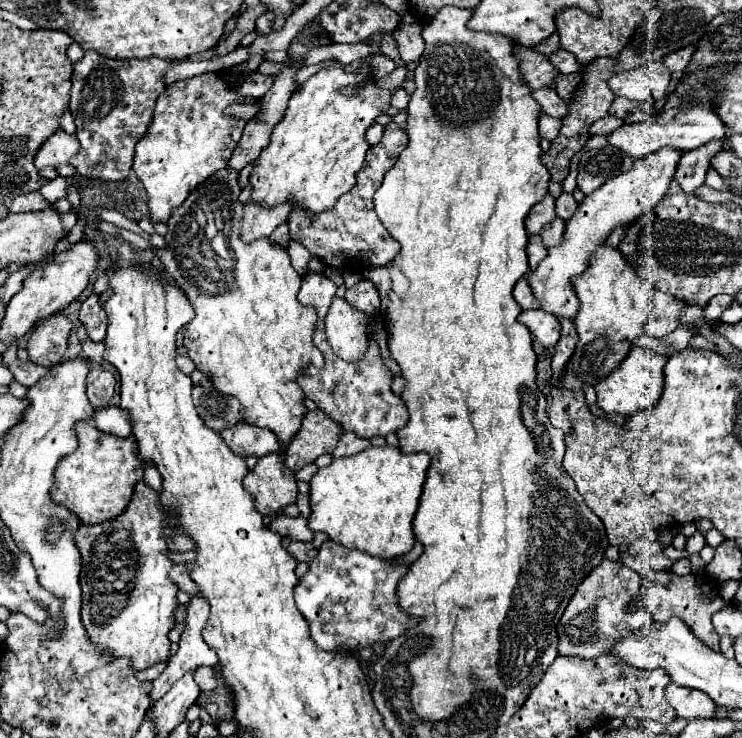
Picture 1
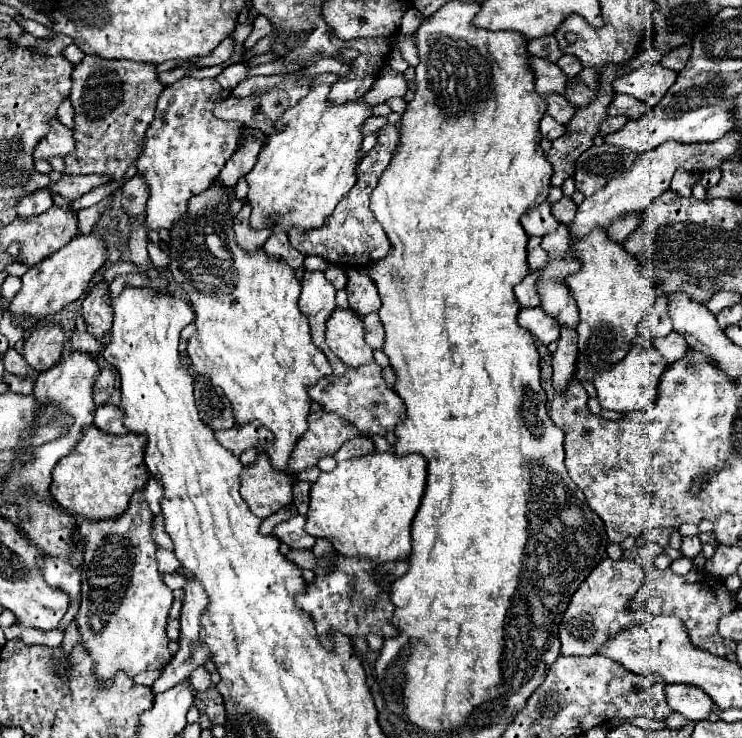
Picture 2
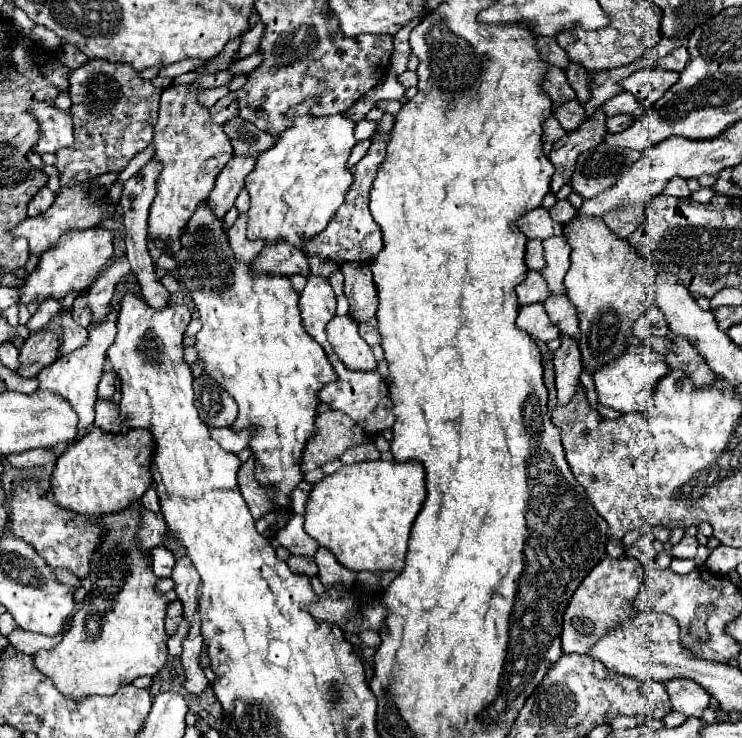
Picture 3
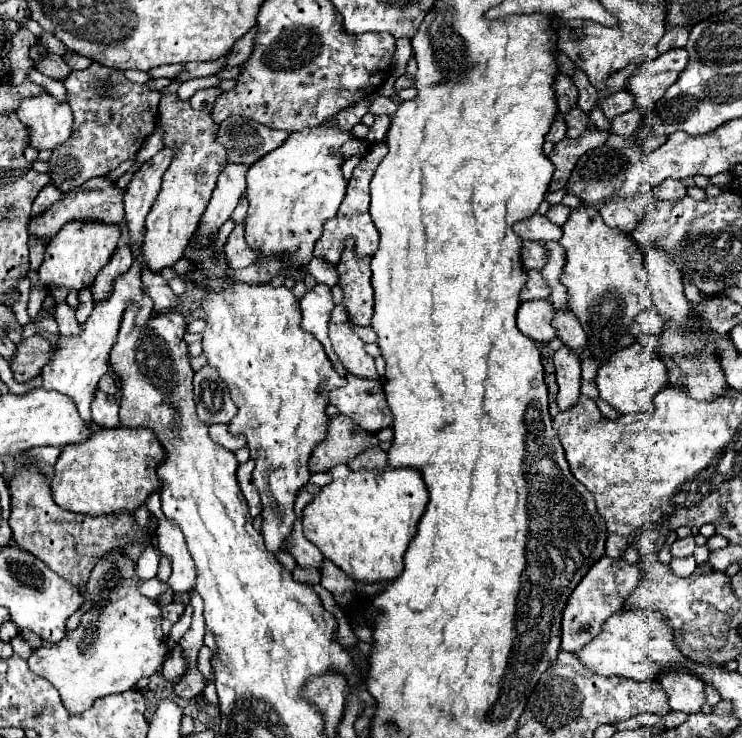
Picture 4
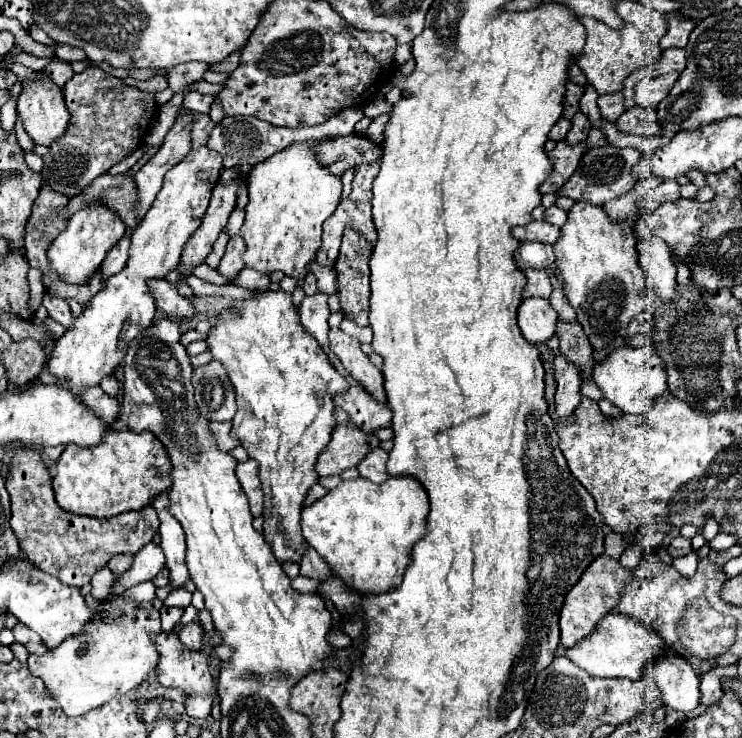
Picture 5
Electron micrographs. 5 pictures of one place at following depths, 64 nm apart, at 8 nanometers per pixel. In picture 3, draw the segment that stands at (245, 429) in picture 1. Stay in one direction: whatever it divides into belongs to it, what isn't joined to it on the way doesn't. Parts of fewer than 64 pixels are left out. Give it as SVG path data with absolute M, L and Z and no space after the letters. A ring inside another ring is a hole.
M212 428L210 436L228 452L238 454L240 450L244 450L250 442L250 434L246 430L242 432L234 432L232 428Z

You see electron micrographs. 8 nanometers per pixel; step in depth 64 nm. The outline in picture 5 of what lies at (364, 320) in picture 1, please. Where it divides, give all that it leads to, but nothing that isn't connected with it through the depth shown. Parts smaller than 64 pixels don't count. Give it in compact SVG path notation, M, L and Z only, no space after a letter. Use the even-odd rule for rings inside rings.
M340 328L330 330L330 350L338 356L338 360L346 368L346 372L352 374L354 380L358 384L362 384L364 390L374 400L386 404L386 392L384 392L382 372L360 350L360 342L356 338L344 334Z

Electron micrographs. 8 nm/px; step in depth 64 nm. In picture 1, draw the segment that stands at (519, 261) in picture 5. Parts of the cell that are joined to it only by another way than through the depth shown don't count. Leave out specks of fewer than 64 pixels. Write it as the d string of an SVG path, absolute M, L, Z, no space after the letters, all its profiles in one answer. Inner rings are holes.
M532 234L532 236L530 236L526 252L528 252L528 264L530 264L530 270L534 270L534 268L540 264L540 260L544 260L546 254L548 254L548 250L544 248L542 238L540 238L538 234Z

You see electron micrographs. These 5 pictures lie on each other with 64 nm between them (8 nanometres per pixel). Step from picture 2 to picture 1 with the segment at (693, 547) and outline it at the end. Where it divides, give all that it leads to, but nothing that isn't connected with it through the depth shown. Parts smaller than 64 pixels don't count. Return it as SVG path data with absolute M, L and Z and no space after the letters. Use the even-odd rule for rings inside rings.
M696 532L696 534L690 536L690 538L686 538L686 552L688 552L688 554L700 552L704 546L706 546L706 542L704 542L704 536L702 536L700 532Z

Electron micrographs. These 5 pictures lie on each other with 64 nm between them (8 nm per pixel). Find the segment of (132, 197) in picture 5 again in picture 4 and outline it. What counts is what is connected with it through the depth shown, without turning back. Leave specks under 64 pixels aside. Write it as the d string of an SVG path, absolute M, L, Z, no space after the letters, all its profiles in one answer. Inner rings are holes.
M100 176L100 178L92 178L88 180L84 186L74 188L70 194L64 196L64 200L56 202L50 210L46 210L42 216L34 218L28 226L28 232L32 232L34 236L40 236L44 240L52 240L58 230L70 222L70 220L80 220L80 222L122 222L124 220L124 210L122 210L122 198L124 198L124 190L120 190L116 186L114 180L108 180L108 176Z

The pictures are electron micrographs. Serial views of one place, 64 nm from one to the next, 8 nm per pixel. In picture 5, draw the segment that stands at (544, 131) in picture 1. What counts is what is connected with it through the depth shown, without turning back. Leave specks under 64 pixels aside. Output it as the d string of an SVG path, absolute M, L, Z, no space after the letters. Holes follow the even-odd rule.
M560 118L554 126L552 126L552 130L550 130L550 138L552 140L564 140L566 138L566 134L568 134L568 130L570 130L570 120L566 120L566 118Z

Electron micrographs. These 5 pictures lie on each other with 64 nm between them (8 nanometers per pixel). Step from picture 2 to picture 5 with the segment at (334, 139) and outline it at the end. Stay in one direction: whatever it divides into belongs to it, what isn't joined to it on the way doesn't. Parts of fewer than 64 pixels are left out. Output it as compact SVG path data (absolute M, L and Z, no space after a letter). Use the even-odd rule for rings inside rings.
M316 140L292 144L250 170L250 202L240 232L246 244L246 252L242 254L246 268L262 274L284 272L296 280L304 280L310 272L308 264L316 258L322 224L334 214L342 192L342 180L318 164L314 144Z

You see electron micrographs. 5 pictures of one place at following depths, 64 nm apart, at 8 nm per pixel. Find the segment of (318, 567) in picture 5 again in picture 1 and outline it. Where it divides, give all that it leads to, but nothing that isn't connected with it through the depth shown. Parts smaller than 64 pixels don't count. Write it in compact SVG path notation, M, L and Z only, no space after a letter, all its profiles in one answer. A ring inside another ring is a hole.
M278 516L272 524L270 530L274 530L280 536L286 536L288 540L298 540L298 542L312 542L312 534L308 530L308 522L306 518L298 516L298 518L286 518L286 516Z

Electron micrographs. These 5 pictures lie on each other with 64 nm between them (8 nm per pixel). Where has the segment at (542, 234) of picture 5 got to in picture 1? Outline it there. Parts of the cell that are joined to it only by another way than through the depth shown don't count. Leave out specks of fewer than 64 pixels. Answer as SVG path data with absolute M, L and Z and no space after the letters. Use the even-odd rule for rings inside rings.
M548 194L542 202L538 202L526 216L524 224L528 234L540 234L542 226L548 226L556 218L554 214L554 198Z

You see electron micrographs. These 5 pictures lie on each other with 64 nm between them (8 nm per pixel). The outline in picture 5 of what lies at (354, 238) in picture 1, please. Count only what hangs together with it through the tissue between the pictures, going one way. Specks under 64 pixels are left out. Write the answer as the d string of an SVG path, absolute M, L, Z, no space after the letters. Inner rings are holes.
M380 160L374 162L372 166L358 166L356 172L354 172L354 182L352 182L352 194L348 196L348 200L340 202L336 212L324 222L324 234L322 234L322 246L316 254L316 262L320 266L334 266L336 258L338 258L338 252L340 252L340 240L342 240L342 232L344 228L354 228L358 230L366 240L370 240L372 244L376 242L376 228L374 228L374 222L372 222L372 182L374 178L378 176L378 170L380 170Z

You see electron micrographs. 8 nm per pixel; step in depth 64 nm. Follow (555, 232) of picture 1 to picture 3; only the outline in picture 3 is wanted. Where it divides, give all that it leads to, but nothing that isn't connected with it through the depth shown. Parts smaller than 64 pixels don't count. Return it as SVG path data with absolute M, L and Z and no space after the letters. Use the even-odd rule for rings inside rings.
M552 236L542 240L542 246L544 246L544 258L546 258L542 276L548 282L548 288L552 294L564 294L566 288L562 280L570 266L570 244L564 240L564 236Z

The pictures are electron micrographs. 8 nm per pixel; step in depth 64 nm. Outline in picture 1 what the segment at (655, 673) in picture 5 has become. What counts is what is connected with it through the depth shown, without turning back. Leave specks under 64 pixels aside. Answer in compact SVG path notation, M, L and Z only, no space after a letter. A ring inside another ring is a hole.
M670 684L670 686L666 686L666 700L676 710L676 714L686 720L710 718L710 716L714 718L716 704L700 690L690 690L690 688Z

